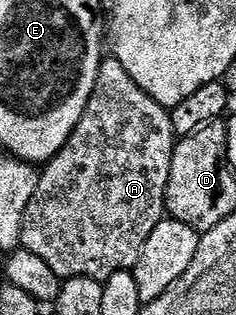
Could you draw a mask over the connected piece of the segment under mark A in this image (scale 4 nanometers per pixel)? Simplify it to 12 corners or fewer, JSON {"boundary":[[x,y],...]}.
{"boundary":[[106,56],[20,248],[131,271],[166,220],[170,110]]}

